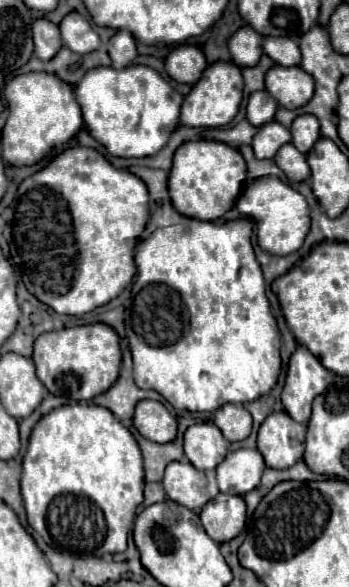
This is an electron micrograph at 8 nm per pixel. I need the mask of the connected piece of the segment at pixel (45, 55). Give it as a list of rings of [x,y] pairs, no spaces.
[[[36,19],[32,25],[32,33],[34,33],[34,45],[36,45],[34,55],[42,61],[50,61],[62,47],[58,25],[50,23],[48,19]]]

